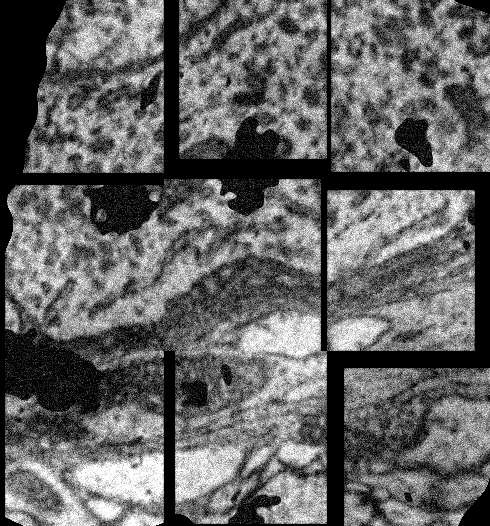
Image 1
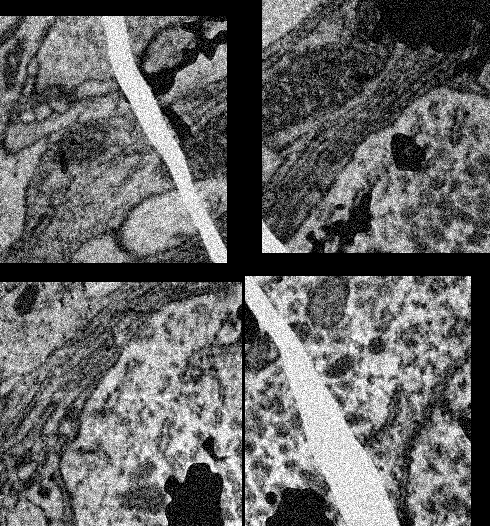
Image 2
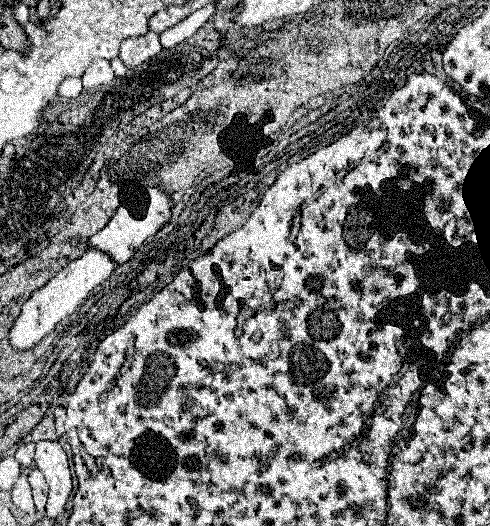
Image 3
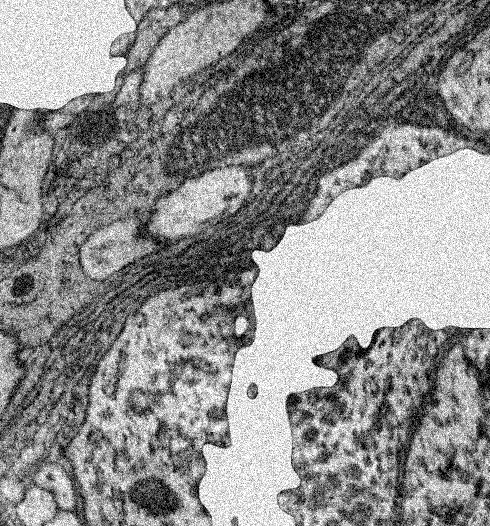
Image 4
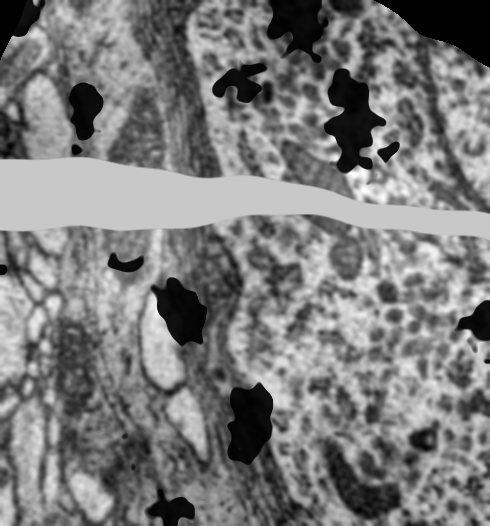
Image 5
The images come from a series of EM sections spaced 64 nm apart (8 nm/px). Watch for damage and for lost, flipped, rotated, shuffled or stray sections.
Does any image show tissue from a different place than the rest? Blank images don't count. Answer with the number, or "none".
none

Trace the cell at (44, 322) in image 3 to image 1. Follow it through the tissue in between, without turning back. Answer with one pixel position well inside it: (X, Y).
(346, 336)

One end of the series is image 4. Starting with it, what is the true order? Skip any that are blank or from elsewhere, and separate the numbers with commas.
4, 2, 1, 5, 3

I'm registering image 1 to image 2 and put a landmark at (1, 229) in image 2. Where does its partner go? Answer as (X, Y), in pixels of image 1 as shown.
(448, 410)

